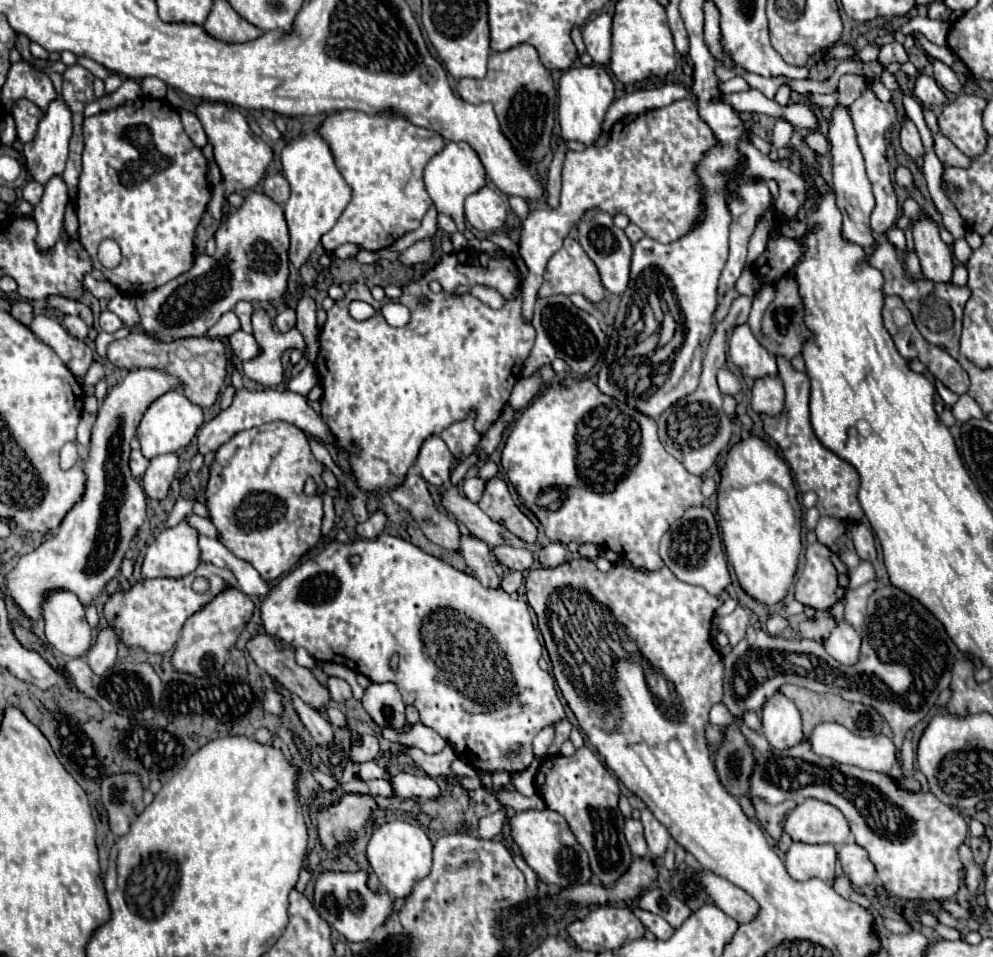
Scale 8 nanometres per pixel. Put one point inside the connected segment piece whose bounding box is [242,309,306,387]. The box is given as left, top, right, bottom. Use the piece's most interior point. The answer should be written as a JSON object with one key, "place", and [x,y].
{"place":[265,368]}

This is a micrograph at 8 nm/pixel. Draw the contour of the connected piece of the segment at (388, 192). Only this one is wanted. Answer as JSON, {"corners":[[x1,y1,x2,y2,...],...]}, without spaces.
{"corners":[[348,109,330,115,322,123,320,135,330,145,336,167,352,187,352,201,320,241,328,253,344,243,354,243,360,249,378,253,408,231,420,227,422,217,432,205,424,189,422,171,426,163,444,149,442,135,416,127,400,117,372,117]]}

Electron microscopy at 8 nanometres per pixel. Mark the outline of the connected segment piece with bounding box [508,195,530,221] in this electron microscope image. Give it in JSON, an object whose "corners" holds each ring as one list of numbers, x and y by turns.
{"corners":[[510,195,508,197,508,203,510,203,510,207,514,209,514,213,520,217,520,221,524,221,526,219,526,215,528,215,528,205,526,205,526,201,522,199,522,197,514,197,514,195]]}

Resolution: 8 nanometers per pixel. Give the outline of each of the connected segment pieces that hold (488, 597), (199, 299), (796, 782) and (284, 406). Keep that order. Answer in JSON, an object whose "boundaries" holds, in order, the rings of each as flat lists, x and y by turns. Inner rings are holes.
{"boundaries":[[[380,535,380,537,368,539,368,541,366,539,358,539,358,541,350,543,350,545,332,541,316,557,316,561,310,559,310,561,302,563,300,567,296,567,286,577,282,577,270,589,270,593,264,597,264,601,260,605,260,613,262,613,262,625,264,625,268,635,286,641,294,649,304,647,312,659,346,665,346,667,354,669,356,673,366,675,372,683,388,683,388,681,394,683,400,689,400,695,402,695,404,703,410,703,410,705,414,705,420,711,420,721,426,727,434,729,440,737,450,741,450,745,454,747,456,755,462,761,466,761,470,767,474,767,476,771,520,773,522,769,526,769,532,763,532,739,536,737,536,733,540,729,544,729,548,725,556,725,560,719,564,719,564,707,562,707,562,703,558,699,558,693,556,693,556,687,554,687,554,679,546,671,542,671,538,667,538,659,542,655,542,645,540,645,538,631,535,629,532,617,530,617,530,611,528,611,528,603,524,599,512,599,502,589,486,589,486,587,482,587,476,577,466,575,466,573,454,569,452,565,444,563,442,559,436,559,436,557,424,553,422,549,418,549,416,545,412,545,412,543,408,543,408,541,400,539,400,537],[352,555,360,557,358,565,350,563],[426,649,436,649,436,653,428,655],[394,653,400,657,400,667,398,667,396,673,390,671,390,665,388,665,390,657]],[[248,193,244,205,232,211,226,221,216,231,216,253,212,257,198,255,192,269,184,275,172,279,164,287,136,297,136,309,140,315,140,325,146,335,160,341,178,341,186,337,202,337,206,331,228,311,234,309,238,301,274,301,280,299,288,289,290,259,288,259,288,227,284,221,282,205,268,199,264,193]],[[806,741,784,751,756,753,750,793,768,803,814,797,838,807,848,819,856,843,868,851,882,885,892,897,946,901,960,889,962,861,958,857,958,845,966,841,968,825,954,807,944,805,932,793,910,793,900,789,888,775,820,757]],[[238,389,234,395,234,401,228,409,222,409,212,421,204,423,198,429,198,451,202,455,216,451,220,445,224,445,232,435,244,431,244,429,252,429,258,427,262,423,270,423,270,421,286,421,292,423,296,427,300,427,304,433,310,433,312,437,318,437,322,441,330,441,332,435,326,427,326,423,322,421,322,417,308,405,306,397,292,393,292,391,276,391,276,389,266,389,266,391,248,391,248,389]]]}

